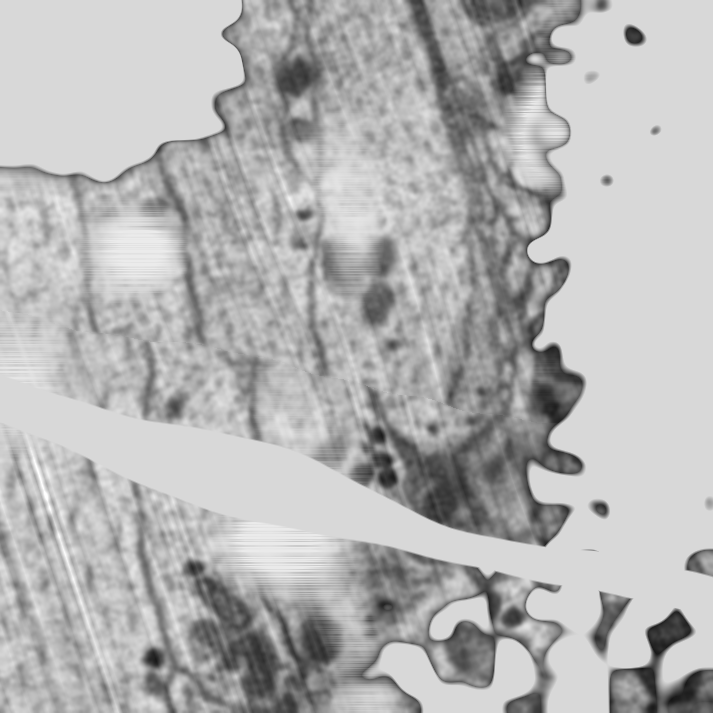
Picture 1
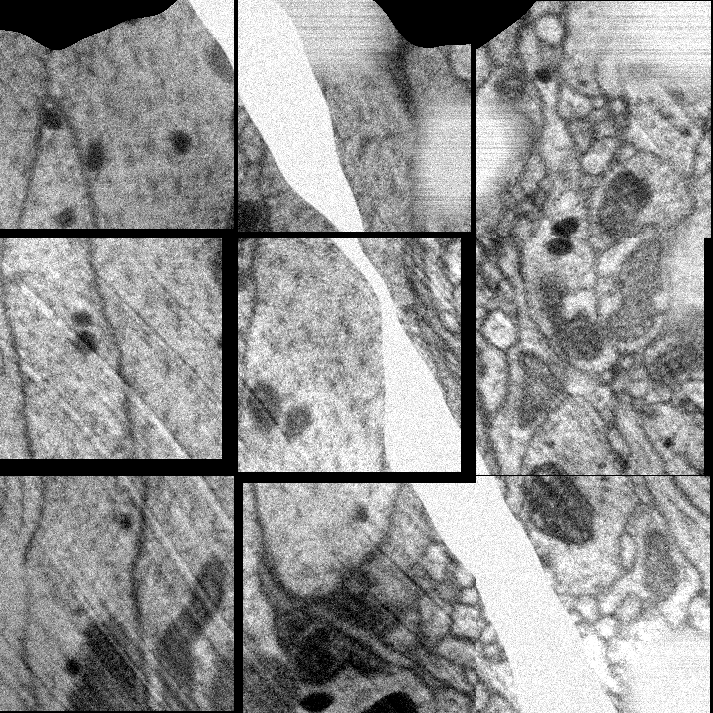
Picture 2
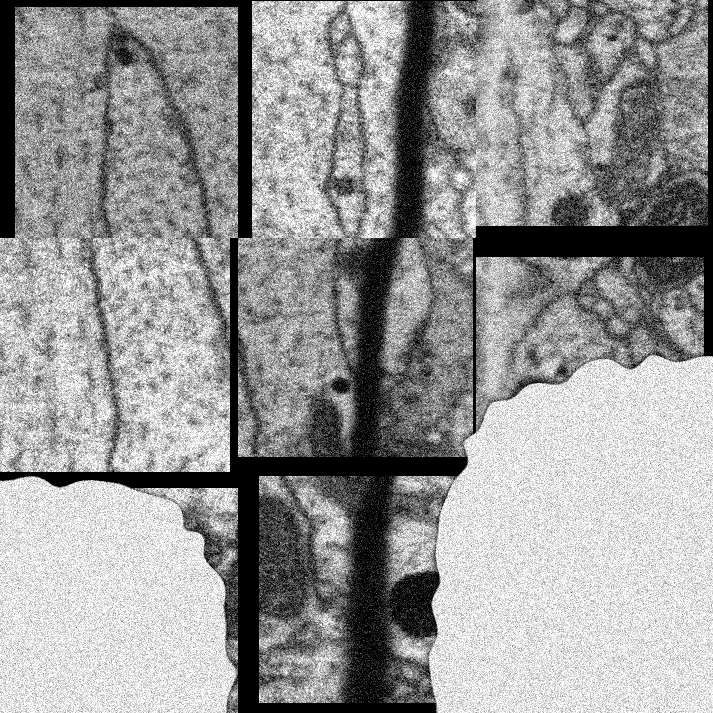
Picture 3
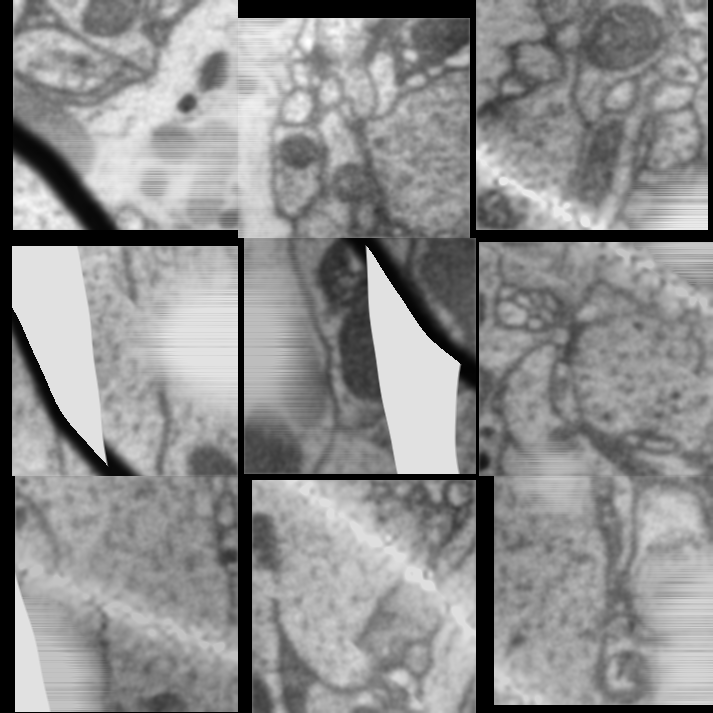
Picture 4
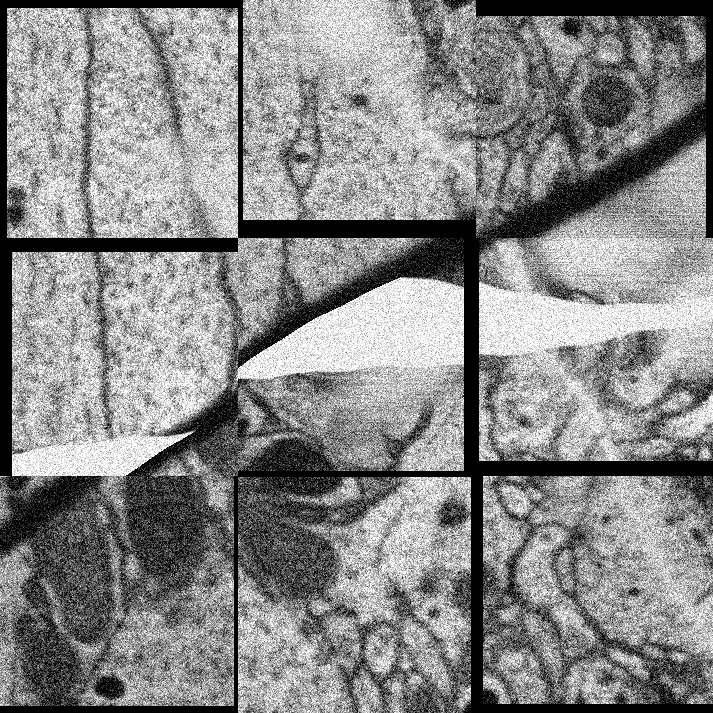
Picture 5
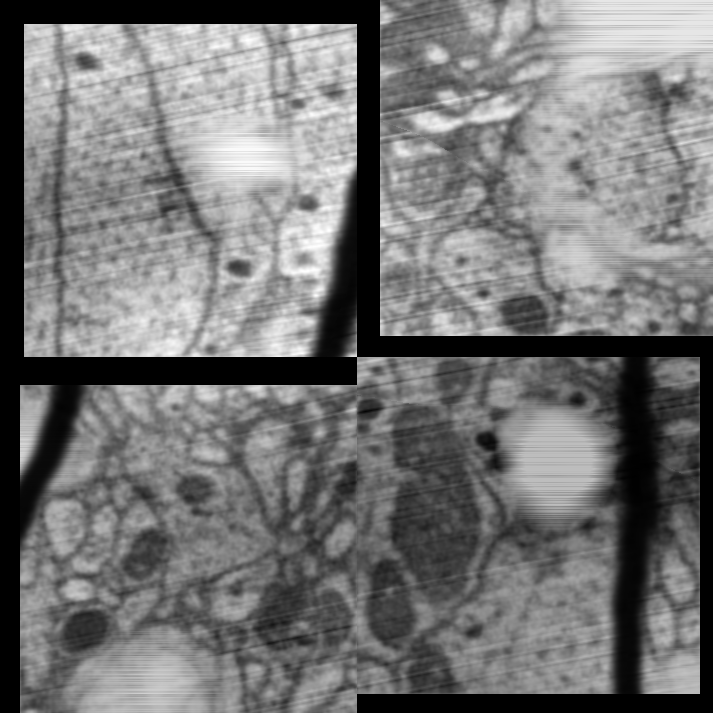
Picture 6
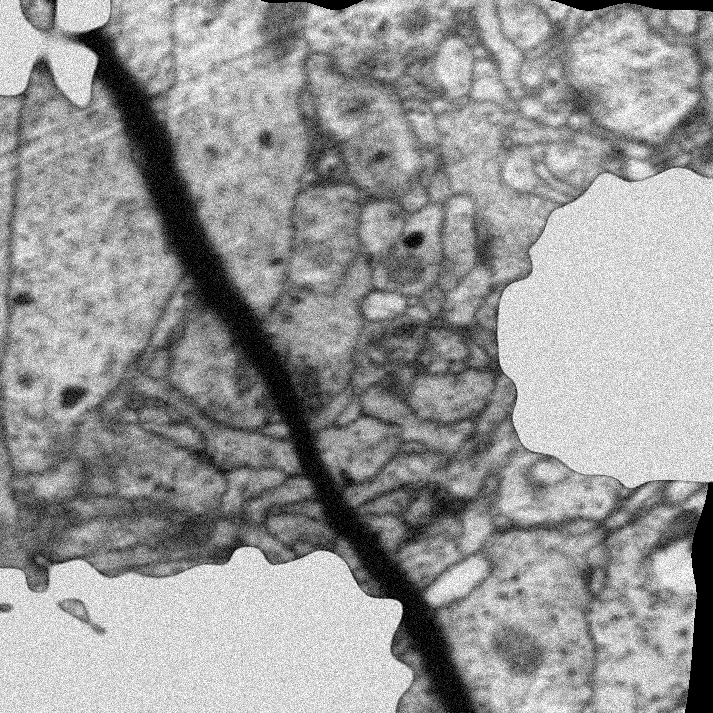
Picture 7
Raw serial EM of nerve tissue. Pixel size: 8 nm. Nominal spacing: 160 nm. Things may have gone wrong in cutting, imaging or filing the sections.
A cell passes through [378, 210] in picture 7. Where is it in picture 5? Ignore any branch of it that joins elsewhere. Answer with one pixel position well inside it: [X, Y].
[493, 154]

